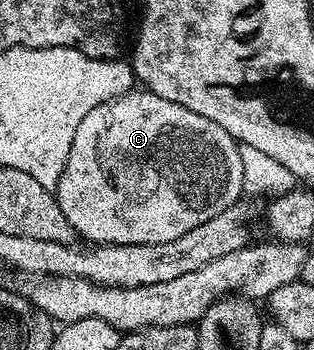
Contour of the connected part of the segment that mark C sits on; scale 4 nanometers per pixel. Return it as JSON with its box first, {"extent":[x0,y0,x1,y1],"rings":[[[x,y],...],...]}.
{"extent":[54,88,245,246],"rings":[[[134,88],[121,98],[110,100],[106,104],[98,104],[78,124],[78,132],[74,132],[74,144],[70,144],[70,156],[66,156],[66,168],[62,168],[62,176],[58,180],[54,195],[62,212],[76,230],[77,235],[88,244],[97,246],[125,246],[126,244],[166,244],[166,240],[178,240],[178,236],[186,236],[190,228],[198,228],[198,224],[206,224],[206,220],[214,220],[218,212],[226,212],[226,208],[237,205],[240,194],[245,193],[242,180],[242,156],[240,146],[235,138],[226,132],[226,128],[218,128],[214,120],[206,120],[206,116],[198,116],[198,112],[190,112],[190,108],[182,108],[182,104],[174,104],[170,100],[162,100],[162,96],[152,93],[147,88]]]}

